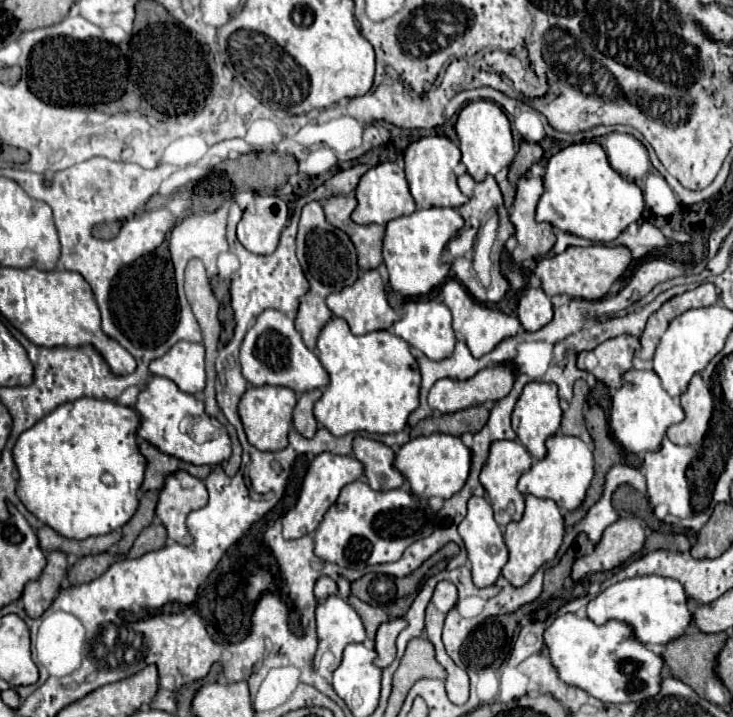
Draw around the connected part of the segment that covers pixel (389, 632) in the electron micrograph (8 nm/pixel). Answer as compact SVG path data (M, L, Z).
M397 617L397 619L391 619L387 623L383 623L377 631L377 637L375 637L375 651L379 653L379 657L375 659L375 665L377 667L387 667L393 659L395 659L395 639L397 635L407 627L407 619L405 617Z

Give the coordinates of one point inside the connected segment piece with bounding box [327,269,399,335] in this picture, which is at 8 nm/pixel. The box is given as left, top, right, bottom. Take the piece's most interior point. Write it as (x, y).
(364, 306)

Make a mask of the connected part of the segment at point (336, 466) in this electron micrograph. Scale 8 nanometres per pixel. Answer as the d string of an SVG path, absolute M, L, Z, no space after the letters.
M335 453L317 455L307 469L297 505L283 517L283 535L285 535L285 539L299 539L299 537L305 537L305 535L313 535L315 529L319 527L325 511L331 505L335 505L335 501L339 497L339 491L345 485L357 481L361 475L363 475L363 463L357 461L355 457L349 457L349 455L341 457L341 455L335 455Z

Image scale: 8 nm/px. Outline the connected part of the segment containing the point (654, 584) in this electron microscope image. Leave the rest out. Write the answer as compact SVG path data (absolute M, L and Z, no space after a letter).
M655 575L633 577L607 587L587 605L587 615L597 625L603 625L611 619L629 623L637 639L641 639L641 643L645 645L647 643L667 645L679 639L685 633L685 629L693 623L693 611L689 609L689 597L683 585L675 579Z

